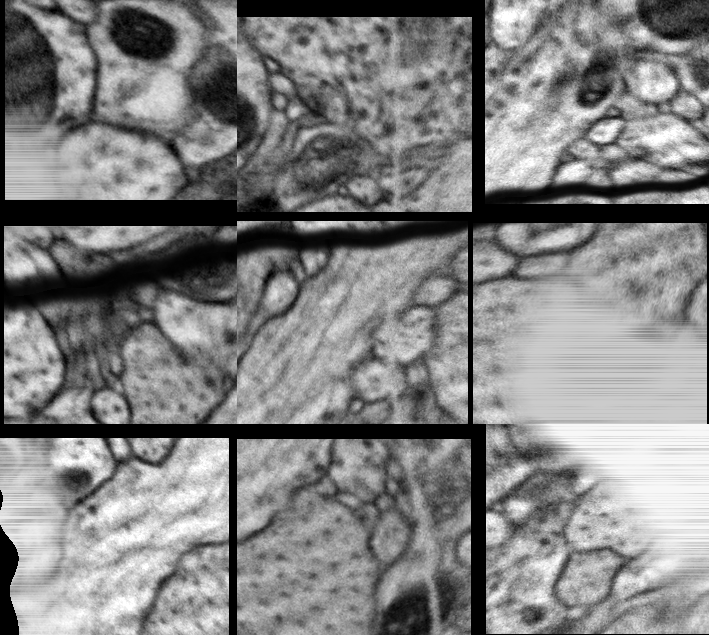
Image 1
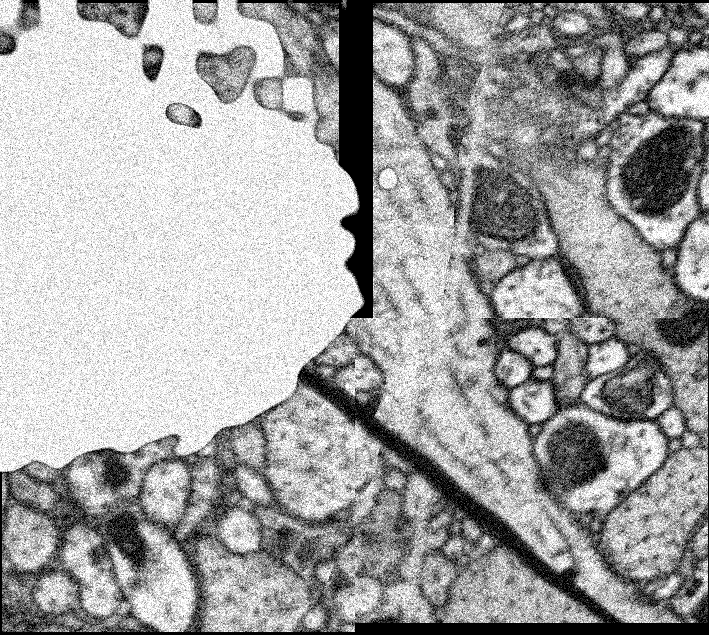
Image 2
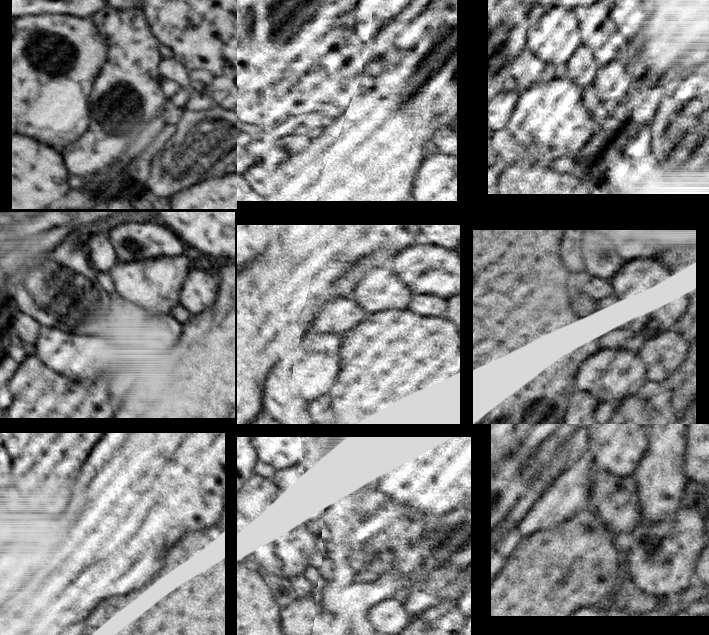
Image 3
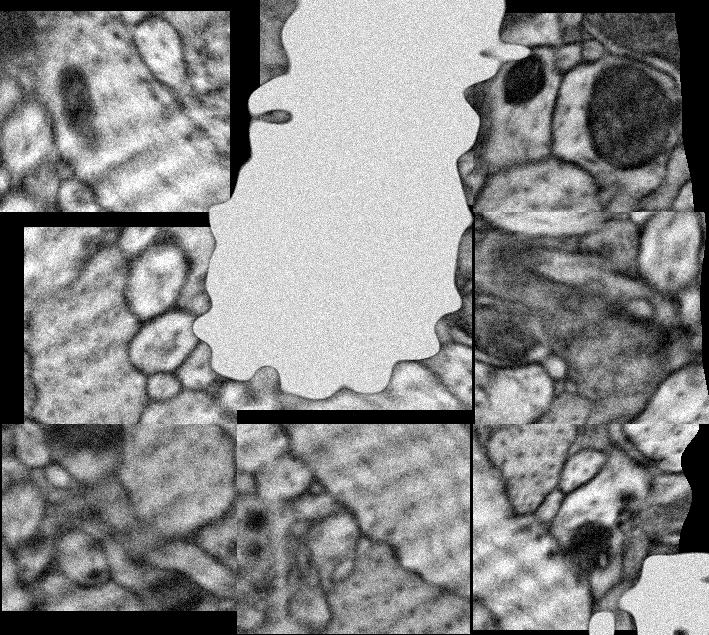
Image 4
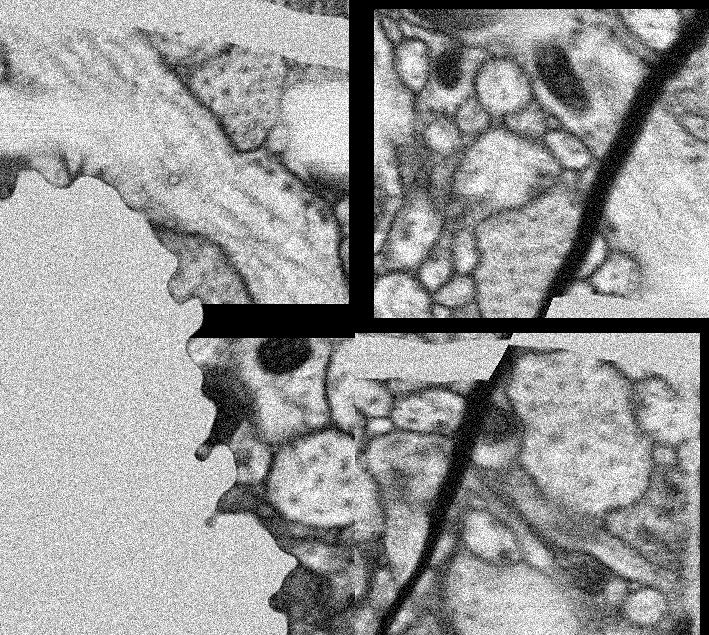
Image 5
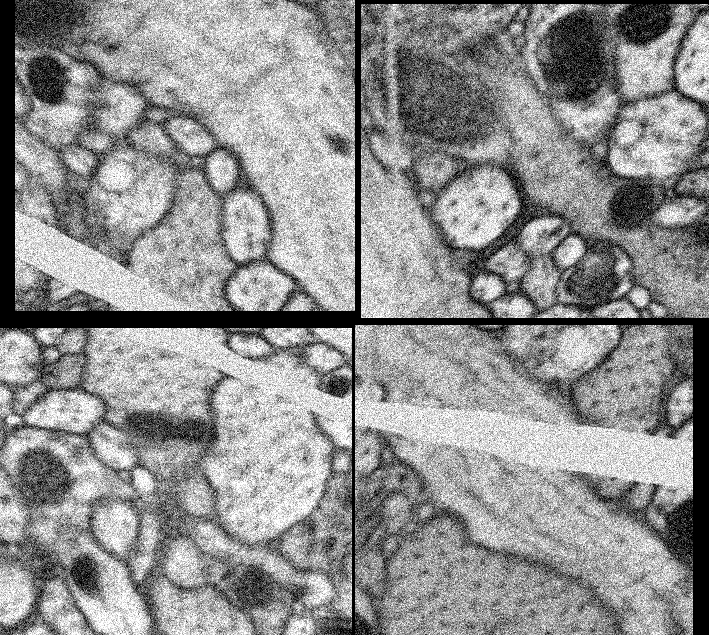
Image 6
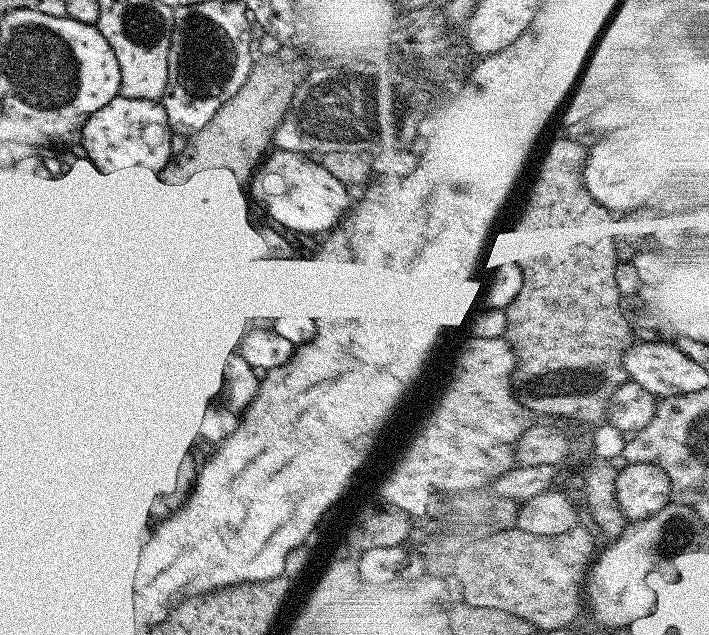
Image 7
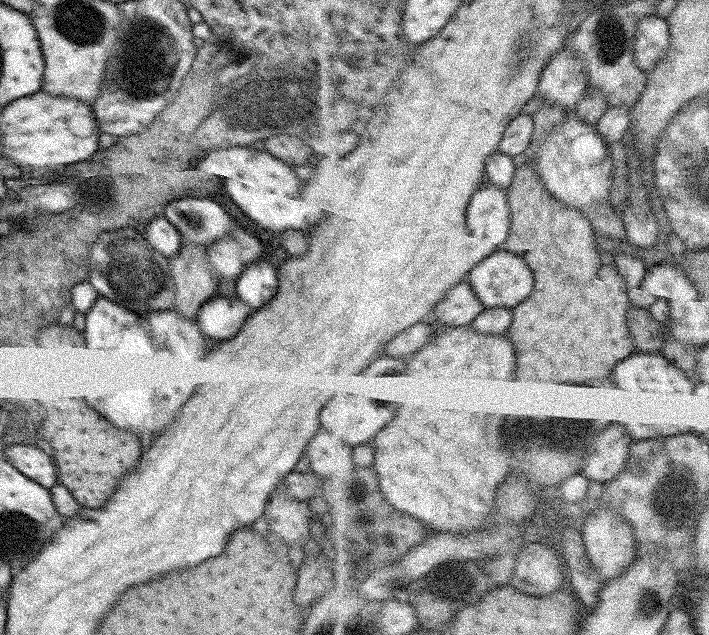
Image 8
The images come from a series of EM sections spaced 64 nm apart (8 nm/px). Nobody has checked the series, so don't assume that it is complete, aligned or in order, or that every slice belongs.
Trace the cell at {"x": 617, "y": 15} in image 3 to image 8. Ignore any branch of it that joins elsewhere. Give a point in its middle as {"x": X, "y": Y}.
{"x": 654, "y": 41}

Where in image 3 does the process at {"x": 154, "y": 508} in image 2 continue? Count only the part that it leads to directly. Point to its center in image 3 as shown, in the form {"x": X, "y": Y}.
{"x": 620, "y": 439}

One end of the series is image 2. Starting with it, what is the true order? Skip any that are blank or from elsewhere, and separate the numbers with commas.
2, 7, 6, 8, 4, 5, 1, 3

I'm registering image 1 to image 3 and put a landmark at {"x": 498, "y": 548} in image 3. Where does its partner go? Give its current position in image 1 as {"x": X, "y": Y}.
{"x": 573, "y": 488}

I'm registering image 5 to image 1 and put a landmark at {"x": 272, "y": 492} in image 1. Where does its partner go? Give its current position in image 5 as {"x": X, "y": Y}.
{"x": 129, "y": 183}

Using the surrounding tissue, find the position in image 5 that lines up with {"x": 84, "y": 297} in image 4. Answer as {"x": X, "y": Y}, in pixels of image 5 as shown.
{"x": 536, "y": 223}

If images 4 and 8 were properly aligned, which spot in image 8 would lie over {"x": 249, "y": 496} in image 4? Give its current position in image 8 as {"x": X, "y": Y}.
{"x": 359, "y": 466}

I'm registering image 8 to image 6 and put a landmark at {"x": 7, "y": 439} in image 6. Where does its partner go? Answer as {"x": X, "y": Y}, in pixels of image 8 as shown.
{"x": 708, "y": 449}

